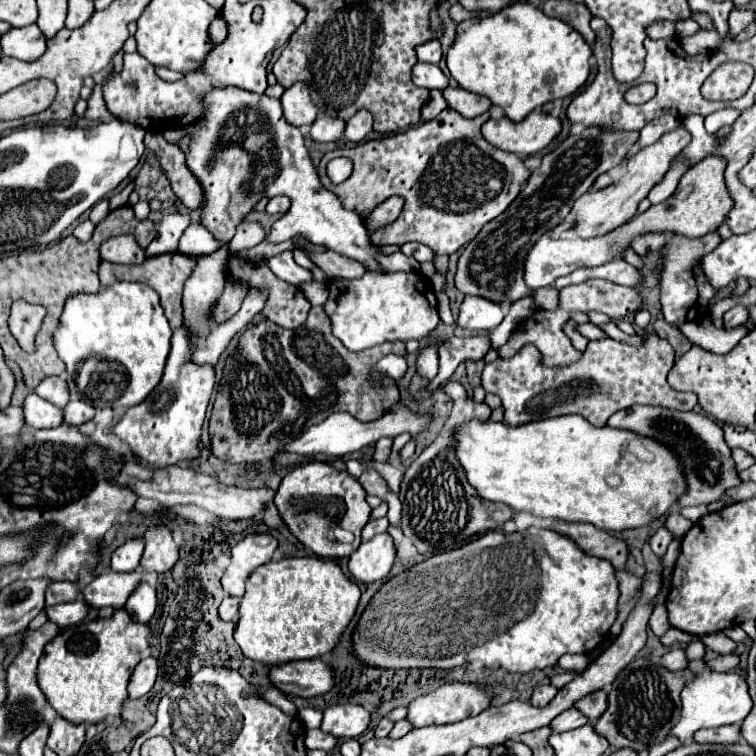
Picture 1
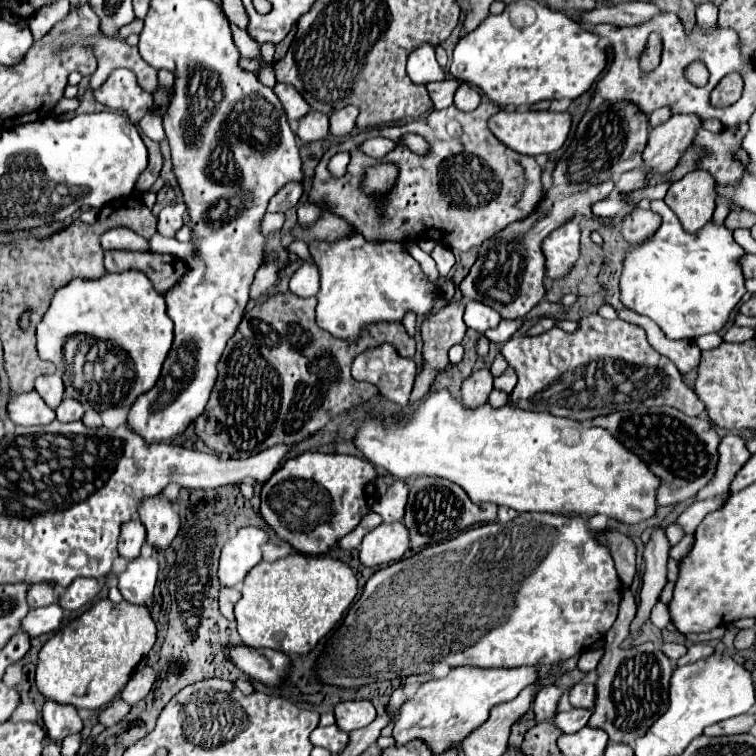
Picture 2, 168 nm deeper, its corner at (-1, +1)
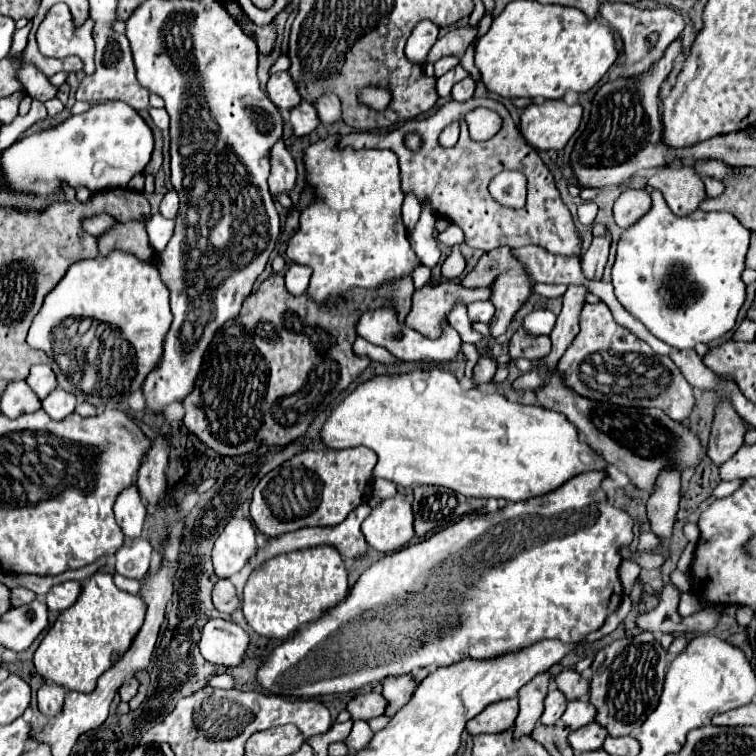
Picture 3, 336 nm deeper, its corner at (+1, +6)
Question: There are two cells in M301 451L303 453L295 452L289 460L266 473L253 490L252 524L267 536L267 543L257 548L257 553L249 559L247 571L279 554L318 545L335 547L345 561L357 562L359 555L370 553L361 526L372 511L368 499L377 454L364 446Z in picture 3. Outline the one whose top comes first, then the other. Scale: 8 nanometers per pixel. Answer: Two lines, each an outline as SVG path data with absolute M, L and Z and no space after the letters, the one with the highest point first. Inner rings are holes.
M368 447L301 451L303 453L295 452L289 460L266 473L253 490L252 524L267 538L303 527L338 525L371 495L373 469L378 458Z
M368 501L361 503L359 507L353 509L349 513L348 517L341 523L335 526L325 526L325 527L303 527L297 529L297 531L292 531L291 533L283 533L283 535L278 535L277 537L267 538L267 543L265 547L257 548L257 553L253 554L253 557L249 559L247 563L247 571L252 571L256 569L258 565L262 565L264 561L267 561L279 554L289 553L296 549L306 549L306 547L318 547L318 545L331 545L335 547L341 554L345 561L357 562L357 557L363 555L363 553L370 553L370 545L367 544L363 532L361 530L362 523L365 518L367 518L372 511L372 506Z

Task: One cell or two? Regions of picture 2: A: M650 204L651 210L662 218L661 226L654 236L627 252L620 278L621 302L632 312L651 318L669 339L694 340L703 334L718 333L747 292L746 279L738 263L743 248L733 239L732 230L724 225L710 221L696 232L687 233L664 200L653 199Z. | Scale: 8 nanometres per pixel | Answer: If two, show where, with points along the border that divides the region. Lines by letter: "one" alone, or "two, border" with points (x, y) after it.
A: one

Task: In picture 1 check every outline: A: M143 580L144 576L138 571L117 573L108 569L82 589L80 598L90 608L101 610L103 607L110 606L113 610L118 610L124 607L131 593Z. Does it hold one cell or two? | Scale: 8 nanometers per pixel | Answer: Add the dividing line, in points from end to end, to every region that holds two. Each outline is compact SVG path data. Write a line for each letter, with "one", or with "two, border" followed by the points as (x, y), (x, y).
A: one

